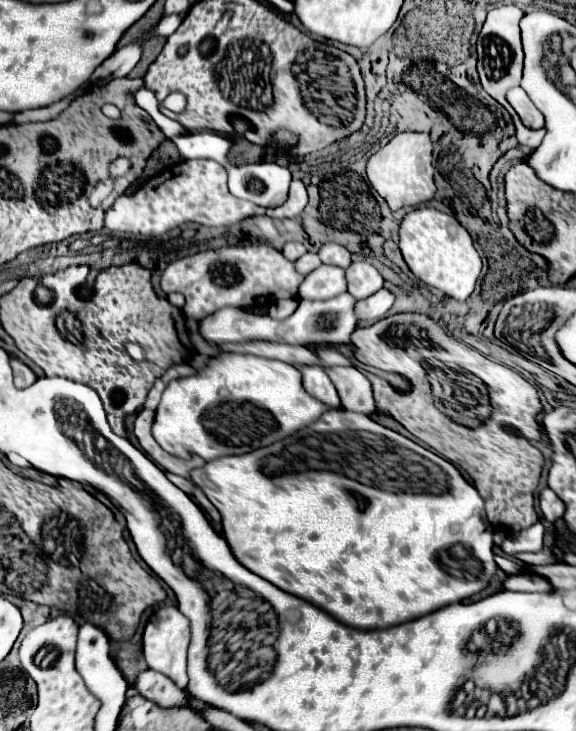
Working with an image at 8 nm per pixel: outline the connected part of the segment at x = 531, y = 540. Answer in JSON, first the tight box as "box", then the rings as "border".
{"box":[502,522,544,554],"border":[[[536,522],[534,526],[520,530],[516,534],[510,534],[504,544],[502,550],[506,554],[514,554],[514,552],[538,552],[542,550],[542,536],[544,536],[544,526],[540,522]]]}

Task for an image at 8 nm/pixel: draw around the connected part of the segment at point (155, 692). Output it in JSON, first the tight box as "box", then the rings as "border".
{"box":[134,670,190,708],"border":[[[154,670],[140,672],[134,686],[144,698],[164,708],[190,706],[190,696],[186,694],[186,690],[180,690],[178,686],[174,686],[174,682],[170,682],[170,678],[166,678],[164,674],[156,674]]]}

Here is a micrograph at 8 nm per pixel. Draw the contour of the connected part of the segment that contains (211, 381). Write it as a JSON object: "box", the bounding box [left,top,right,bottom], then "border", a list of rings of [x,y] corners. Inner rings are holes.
{"box":[152,354,328,460],"border":[[[222,354],[212,358],[208,366],[194,376],[172,380],[158,404],[152,436],[162,450],[176,458],[190,458],[190,454],[200,456],[202,460],[214,460],[230,454],[246,454],[250,450],[274,444],[306,426],[316,422],[326,410],[328,404],[318,402],[314,396],[306,394],[302,388],[300,374],[294,366],[278,360],[268,360],[250,354]]]}

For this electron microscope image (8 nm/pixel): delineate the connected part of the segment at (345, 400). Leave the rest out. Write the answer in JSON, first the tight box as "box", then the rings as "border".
{"box":[330,366,376,416],"border":[[[340,366],[340,368],[330,370],[330,378],[332,378],[332,382],[340,394],[342,406],[346,410],[366,414],[366,416],[376,414],[370,382],[360,370]]]}

